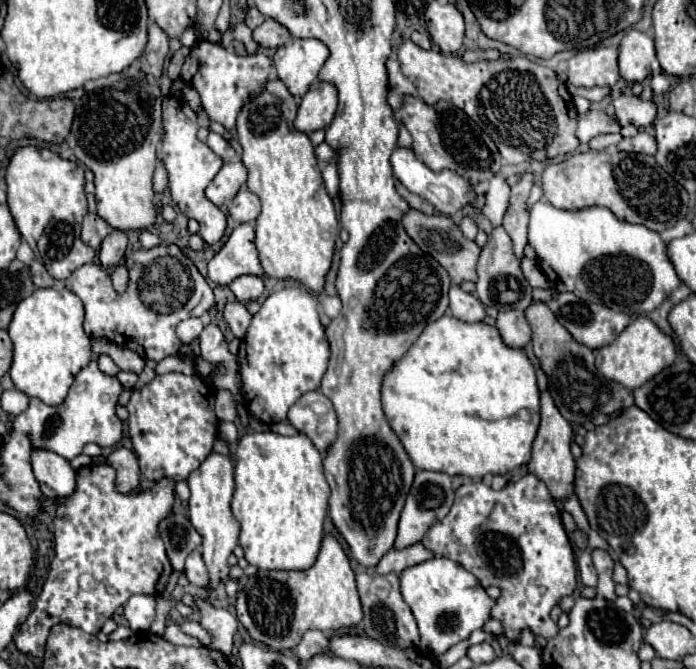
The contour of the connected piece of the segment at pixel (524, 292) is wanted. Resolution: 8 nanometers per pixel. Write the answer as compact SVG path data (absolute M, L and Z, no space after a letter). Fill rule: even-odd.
M503 226L495 228L493 234L489 236L487 246L481 250L481 256L477 262L477 274L479 274L477 292L475 292L477 298L485 306L495 306L497 310L507 310L507 308L525 310L533 300L531 300L531 286L523 278L519 264L521 262L515 258L511 250L511 238L507 236L507 232L503 230Z

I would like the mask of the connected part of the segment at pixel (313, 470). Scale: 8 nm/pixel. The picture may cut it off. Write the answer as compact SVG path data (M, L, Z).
M247 432L239 444L237 444L237 452L235 452L237 464L235 464L235 484L237 484L237 494L233 494L233 514L241 524L241 534L239 534L239 544L245 552L245 558L249 564L261 568L261 570L307 570L311 568L311 564L317 560L317 552L321 546L321 538L323 538L323 520L327 514L327 500L329 500L329 484L323 476L323 458L317 452L317 448L311 444L311 440L305 434L297 434L293 438L275 434L275 432Z

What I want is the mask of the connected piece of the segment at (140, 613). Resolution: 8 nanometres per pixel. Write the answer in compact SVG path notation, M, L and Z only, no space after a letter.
M131 596L125 604L125 620L133 632L147 632L155 620L155 598L153 596Z

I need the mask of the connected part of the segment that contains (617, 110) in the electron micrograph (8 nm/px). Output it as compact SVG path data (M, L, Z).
M617 96L613 100L613 118L625 126L633 124L637 128L649 128L655 120L655 104L641 100L639 96Z

